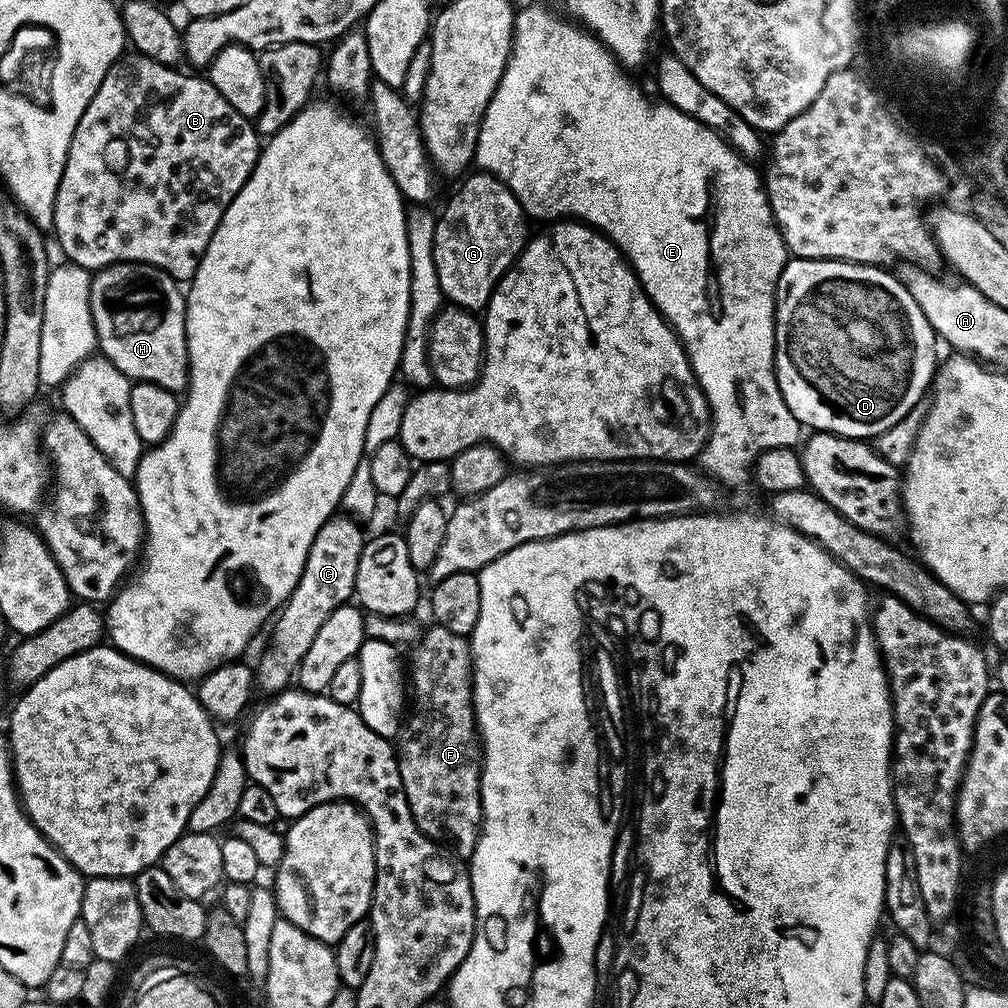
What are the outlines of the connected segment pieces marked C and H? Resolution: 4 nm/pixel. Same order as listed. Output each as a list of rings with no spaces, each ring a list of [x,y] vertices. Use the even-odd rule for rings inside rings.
[[[337,514],[318,530],[306,558],[306,566],[298,578],[298,586],[290,594],[275,617],[272,628],[272,648],[268,648],[254,664],[254,684],[267,694],[279,694],[293,683],[300,659],[310,650],[318,629],[334,610],[353,599],[358,578],[358,562],[366,543],[366,535],[348,514]]]
[[[135,262],[111,264],[99,269],[90,281],[90,314],[96,327],[96,343],[103,356],[133,382],[145,380],[167,388],[169,392],[183,393],[187,387],[188,339],[184,325],[186,296],[181,285],[153,264]]]

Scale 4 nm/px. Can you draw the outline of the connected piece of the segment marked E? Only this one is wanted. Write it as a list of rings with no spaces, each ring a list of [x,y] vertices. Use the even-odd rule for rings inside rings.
[[[528,4],[521,12],[519,9],[512,22],[512,53],[508,55],[508,64],[494,90],[494,98],[490,98],[486,114],[480,123],[474,164],[477,169],[497,176],[520,199],[525,217],[533,221],[548,220],[544,222],[575,218],[589,228],[596,229],[601,236],[608,237],[620,249],[625,260],[632,265],[644,292],[652,299],[654,307],[676,331],[680,345],[688,355],[691,375],[704,393],[706,412],[710,417],[710,431],[704,447],[698,453],[701,464],[699,467],[721,485],[744,484],[747,480],[749,483],[750,473],[761,452],[765,452],[767,448],[795,445],[796,435],[802,432],[802,425],[796,421],[794,414],[790,414],[790,406],[786,406],[782,390],[776,381],[776,287],[784,265],[790,259],[790,253],[784,245],[780,227],[772,216],[772,207],[761,173],[756,173],[752,169],[753,165],[743,156],[739,156],[716,129],[708,128],[702,122],[690,118],[670,103],[655,104],[627,75],[631,76],[613,56],[612,51],[602,43],[600,37],[579,23],[571,24],[570,21],[563,20],[544,4]]]

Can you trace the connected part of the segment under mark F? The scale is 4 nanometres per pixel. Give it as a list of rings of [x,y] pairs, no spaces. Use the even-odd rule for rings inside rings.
[[[432,626],[432,629],[425,631],[423,635],[416,640],[412,652],[412,668],[410,664],[410,696],[416,699],[416,705],[411,708],[406,716],[406,726],[401,727],[398,743],[395,745],[394,751],[396,759],[400,762],[400,777],[402,778],[402,786],[406,794],[406,802],[410,806],[412,816],[416,819],[416,824],[419,828],[427,830],[429,833],[437,834],[436,832],[445,832],[443,843],[457,857],[471,857],[472,851],[476,848],[476,843],[482,831],[484,822],[484,811],[482,810],[482,802],[480,801],[480,773],[482,771],[482,745],[478,735],[476,726],[476,712],[472,708],[472,646],[465,637],[454,634],[450,630],[439,626]]]

